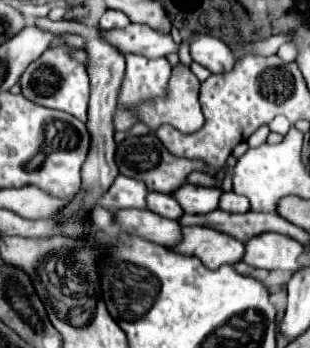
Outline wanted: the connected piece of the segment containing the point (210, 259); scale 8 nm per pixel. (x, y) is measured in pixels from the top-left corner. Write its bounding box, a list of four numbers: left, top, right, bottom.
[168,226,244,270]

